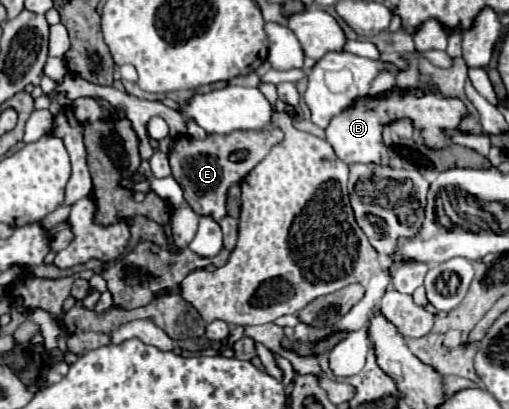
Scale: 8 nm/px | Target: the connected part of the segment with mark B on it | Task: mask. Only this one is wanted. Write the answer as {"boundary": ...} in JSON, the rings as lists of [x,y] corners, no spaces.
{"boundary":[[[393,90],[389,92],[379,104],[375,104],[373,108],[369,106],[349,106],[347,110],[343,110],[337,118],[333,118],[333,122],[329,124],[327,132],[327,142],[333,146],[335,154],[345,162],[345,164],[353,164],[353,162],[379,162],[385,144],[381,140],[381,130],[385,124],[399,120],[399,118],[411,118],[415,128],[419,128],[423,132],[423,140],[427,146],[449,146],[451,142],[441,134],[443,128],[453,128],[457,130],[457,124],[461,120],[461,116],[465,116],[465,104],[457,98],[445,98],[445,96],[437,96],[437,94],[425,94],[421,98],[417,98],[413,94],[413,90]]]}

